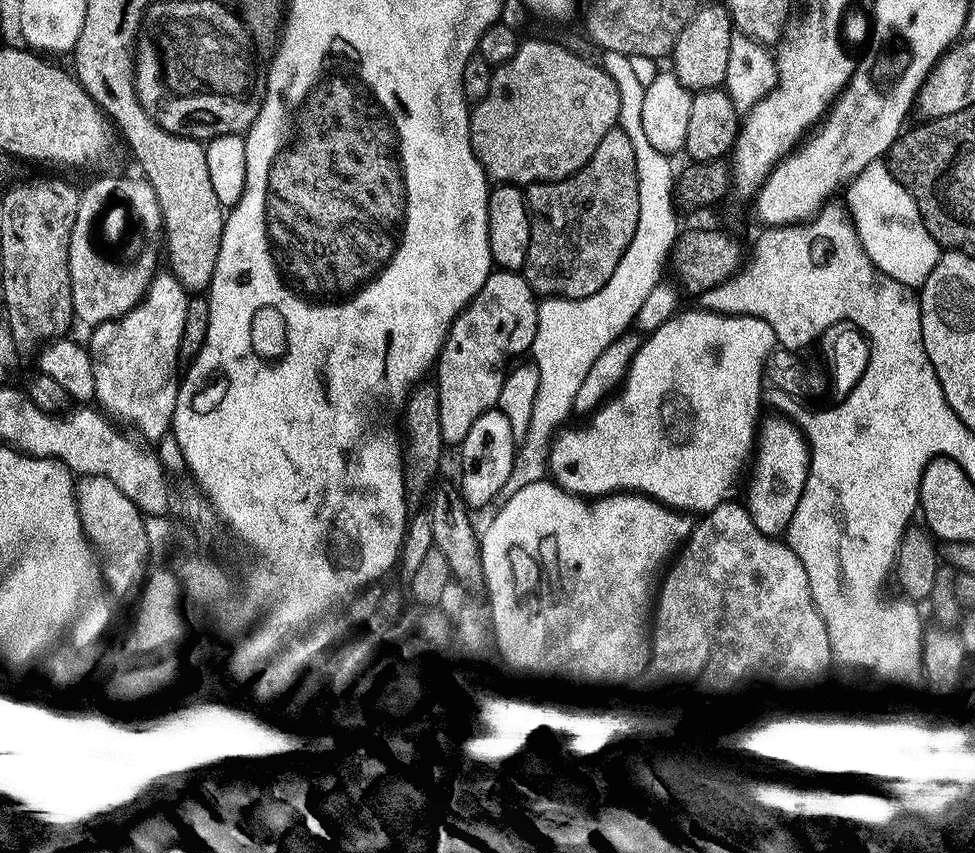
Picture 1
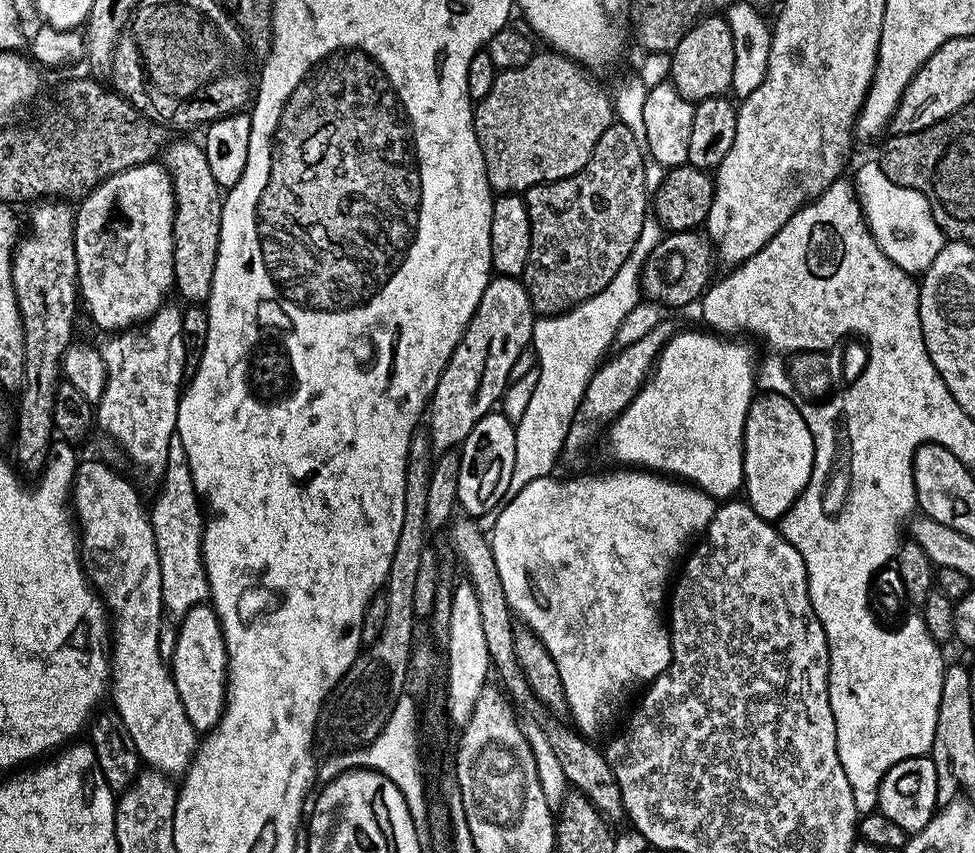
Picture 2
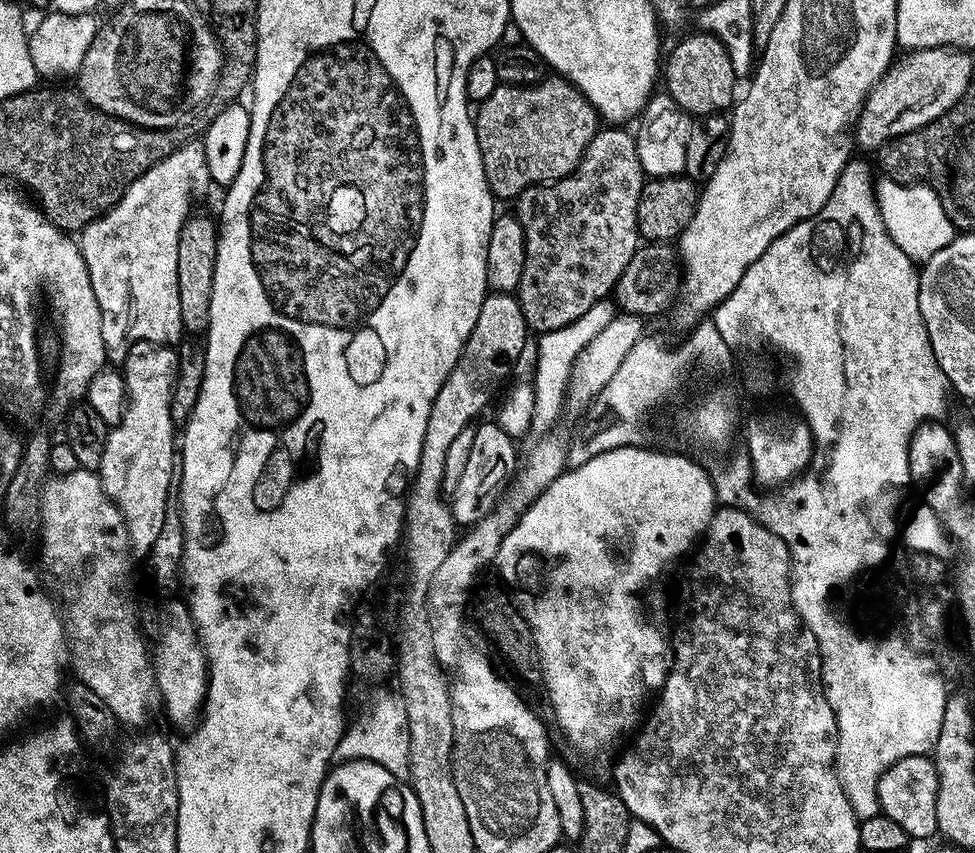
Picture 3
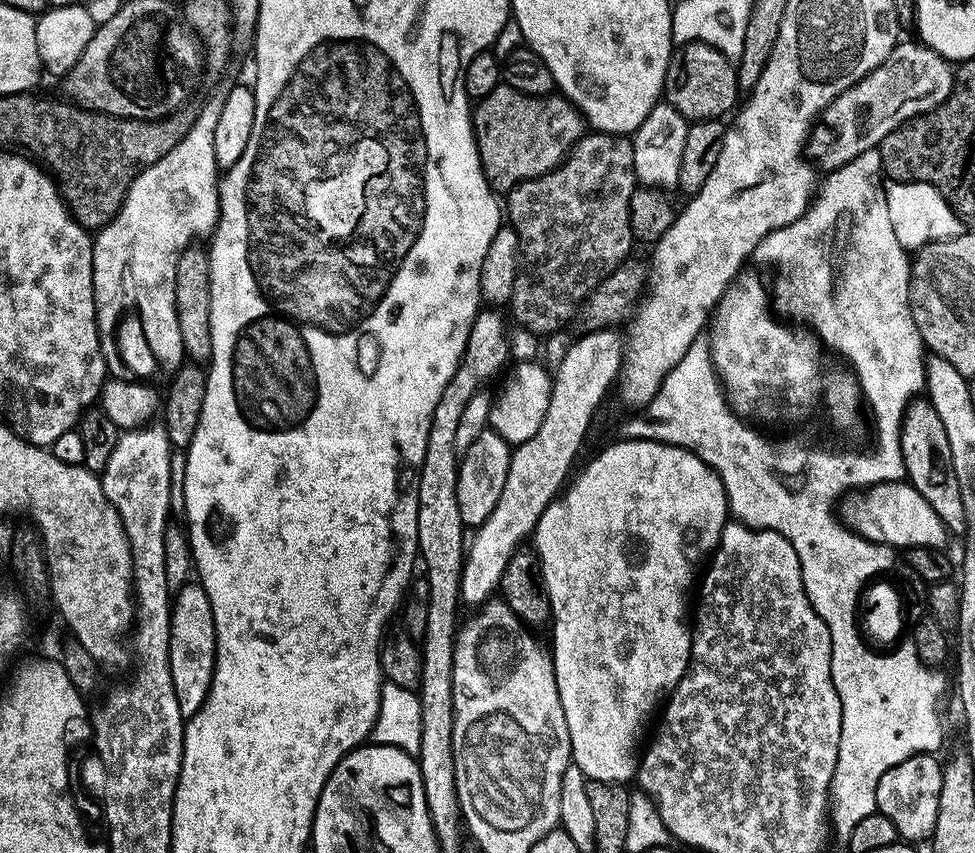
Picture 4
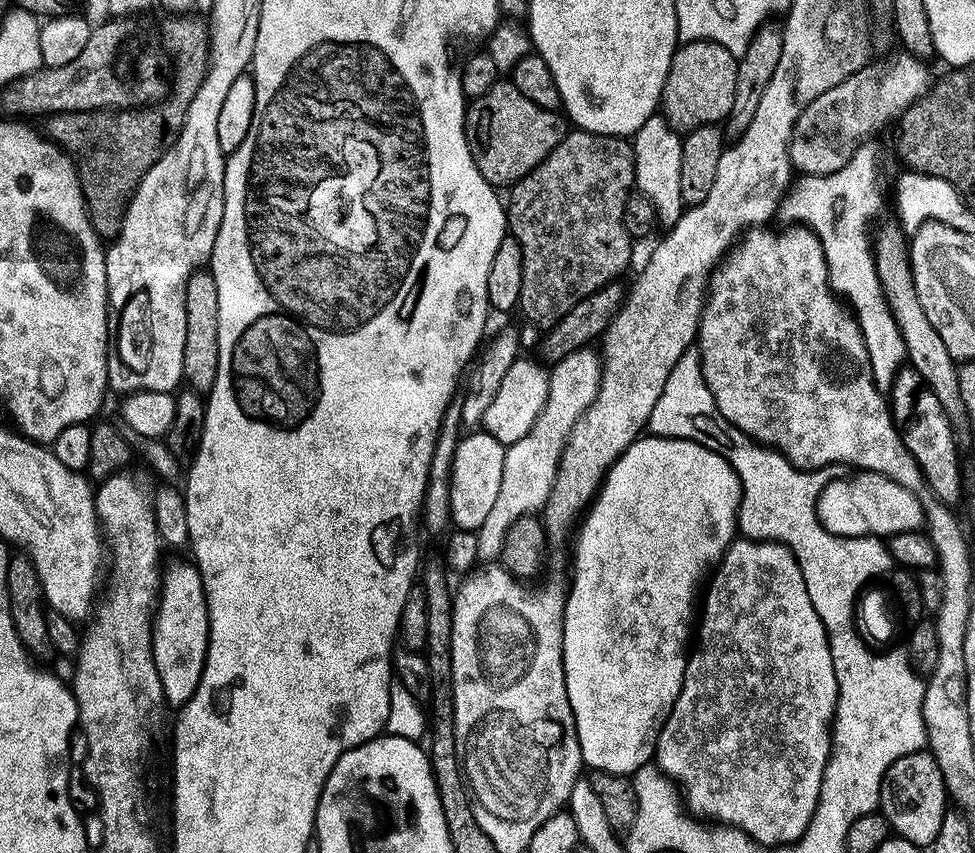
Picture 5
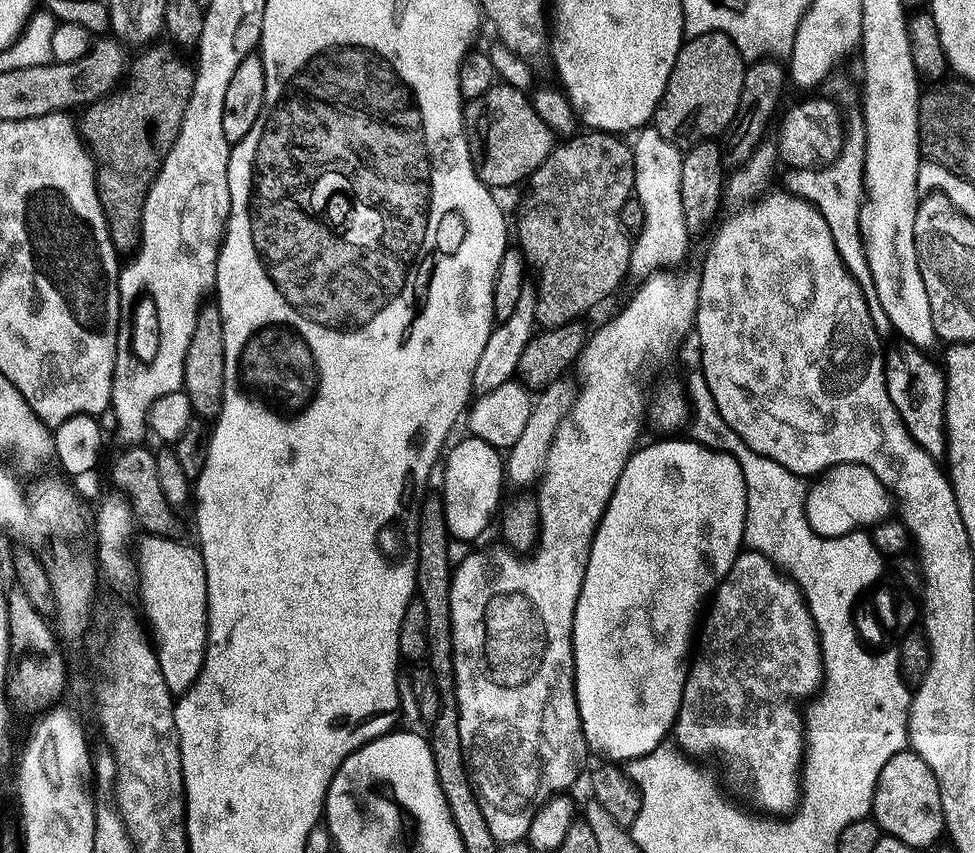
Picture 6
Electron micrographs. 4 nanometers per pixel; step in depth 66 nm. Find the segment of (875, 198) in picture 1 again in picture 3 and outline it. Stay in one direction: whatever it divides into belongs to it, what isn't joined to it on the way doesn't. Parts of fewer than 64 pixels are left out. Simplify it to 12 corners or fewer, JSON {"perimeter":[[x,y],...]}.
{"perimeter":[[877,179],[884,229],[913,262],[956,239],[933,188]]}

